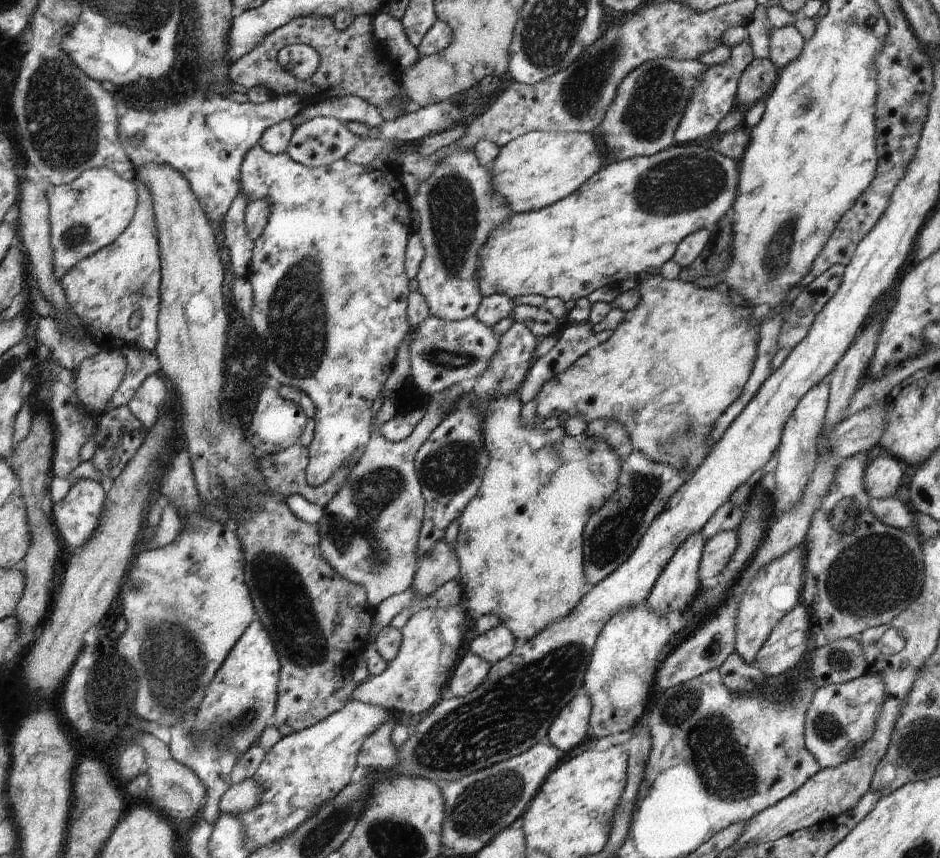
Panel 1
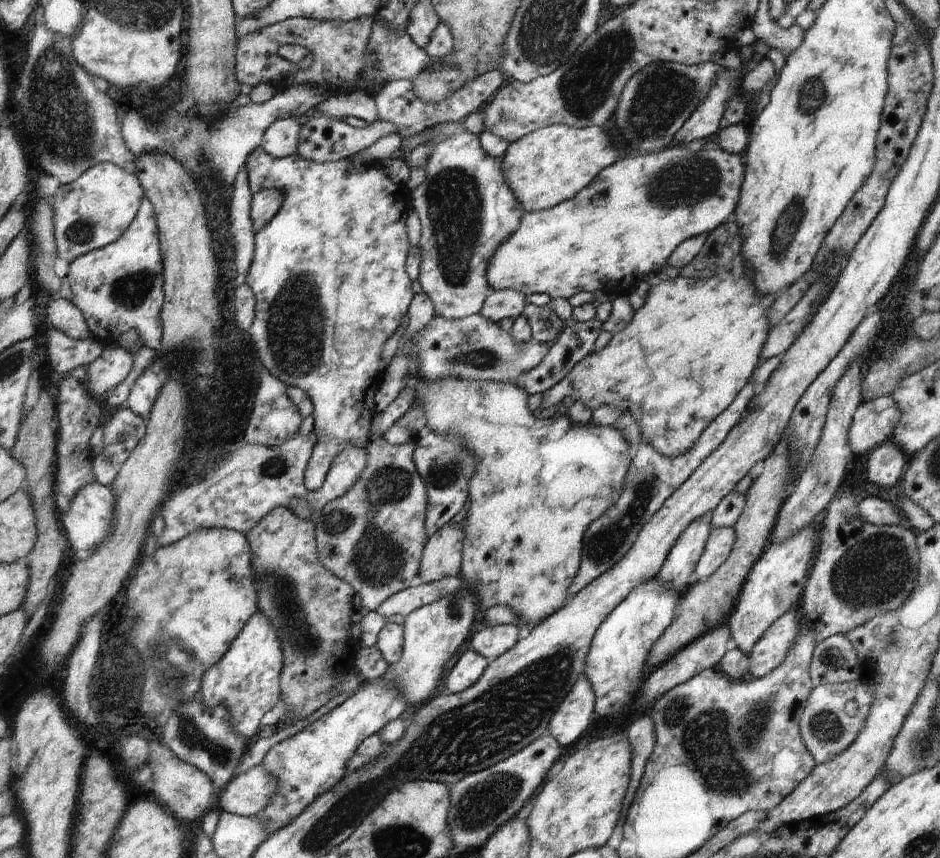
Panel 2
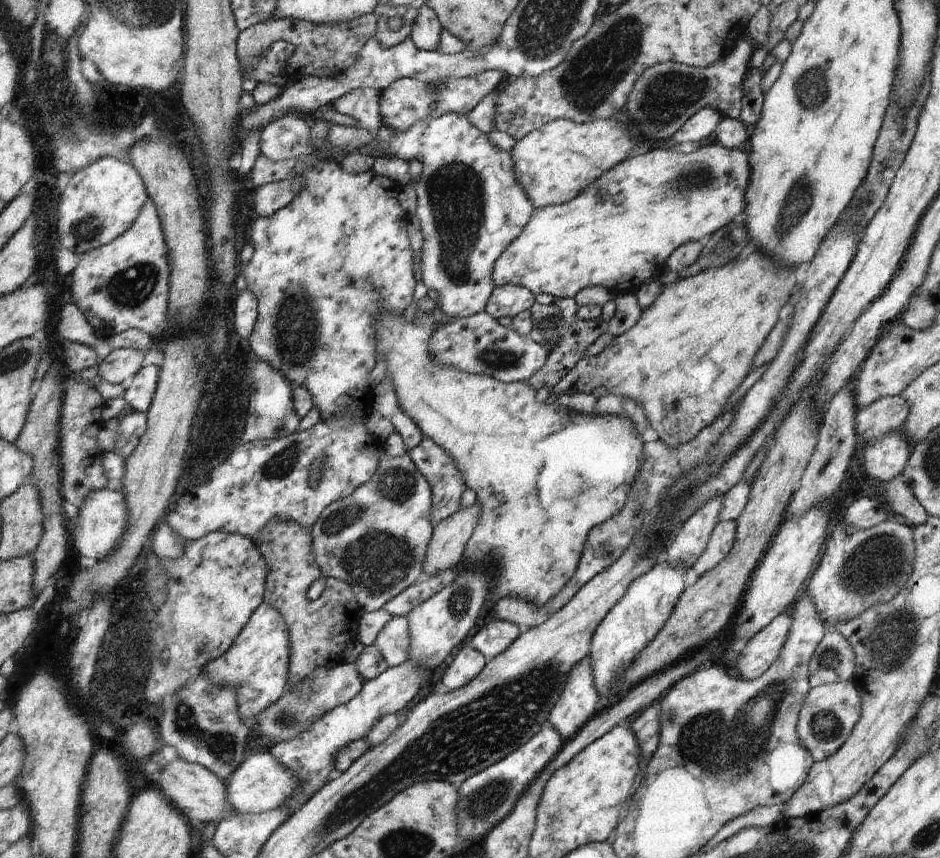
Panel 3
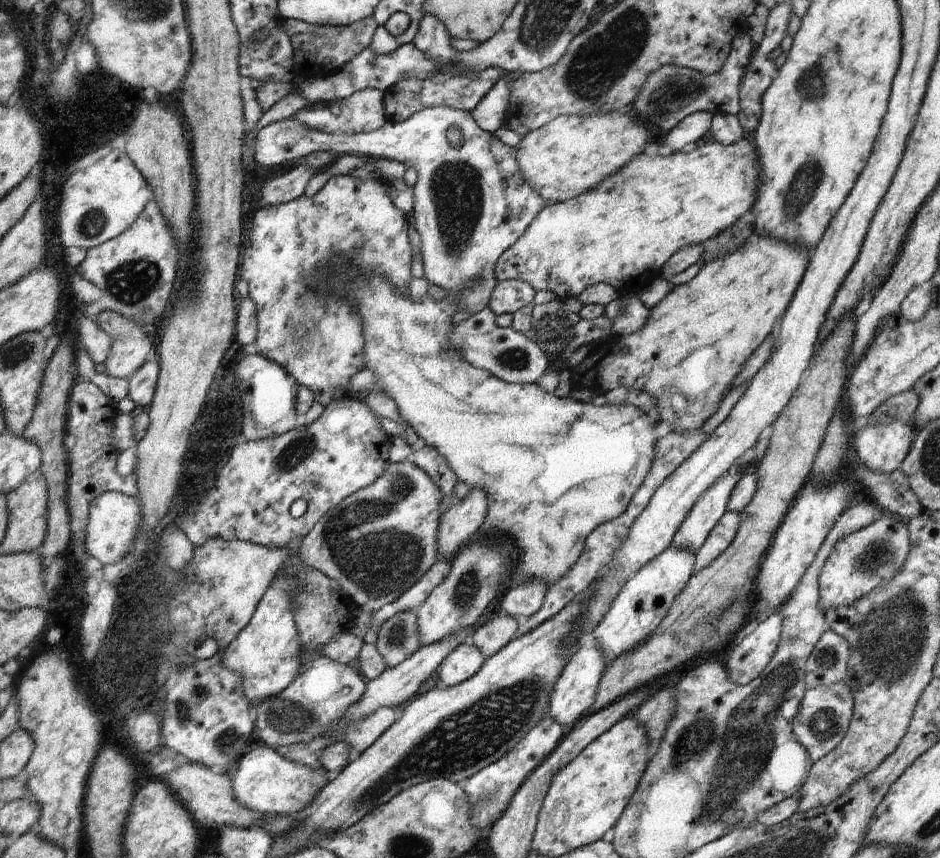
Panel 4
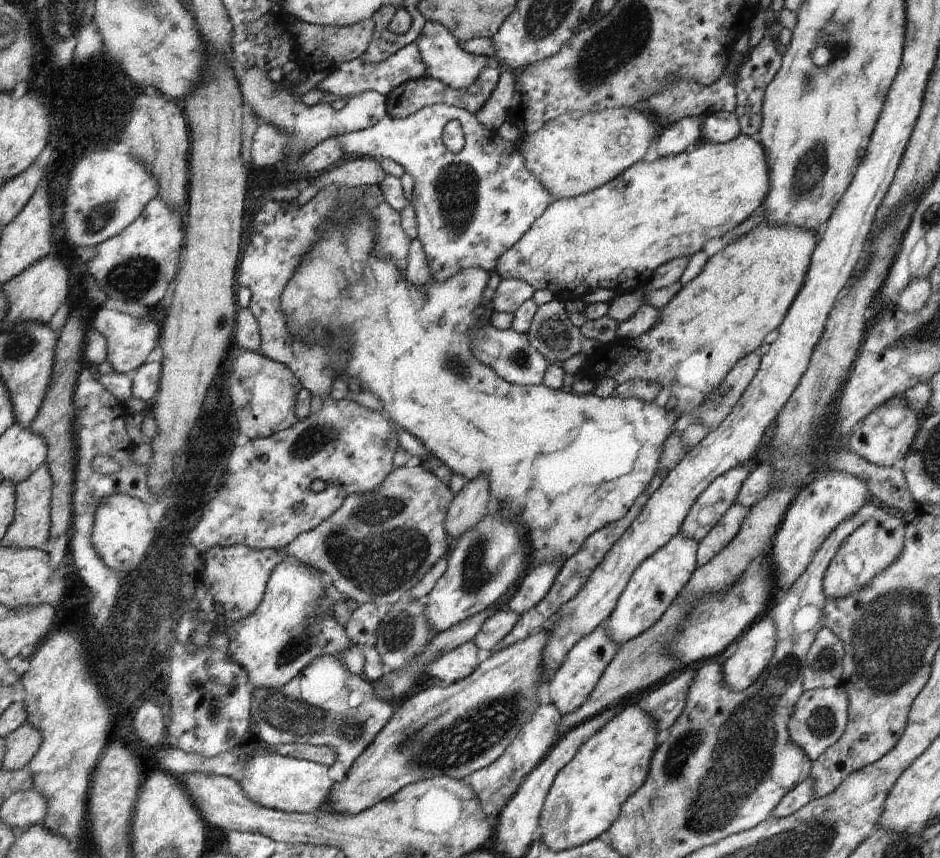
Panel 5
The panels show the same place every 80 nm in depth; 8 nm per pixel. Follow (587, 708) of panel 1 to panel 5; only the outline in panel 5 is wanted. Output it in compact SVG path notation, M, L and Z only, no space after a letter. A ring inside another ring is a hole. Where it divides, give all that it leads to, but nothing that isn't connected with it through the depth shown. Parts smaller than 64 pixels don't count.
M600 626L588 636L581 638L568 651L556 674L551 678L550 686L548 686L550 704L554 705L562 716L578 710L588 700L591 692L598 684L606 665L614 658L620 648L620 645L611 641L609 637L606 638L606 636L603 627Z

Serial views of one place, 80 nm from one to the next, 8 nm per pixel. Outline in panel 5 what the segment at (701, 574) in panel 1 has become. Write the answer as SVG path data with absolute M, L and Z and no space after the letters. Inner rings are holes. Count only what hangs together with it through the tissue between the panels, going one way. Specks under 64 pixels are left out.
M734 503L699 542L697 566L710 562L738 534L749 508Z

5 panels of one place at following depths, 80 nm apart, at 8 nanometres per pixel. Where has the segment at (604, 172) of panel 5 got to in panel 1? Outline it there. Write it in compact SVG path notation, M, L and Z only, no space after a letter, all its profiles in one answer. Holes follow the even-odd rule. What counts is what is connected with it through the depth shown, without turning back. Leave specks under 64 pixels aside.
M528 132L508 142L501 148L498 158L488 165L492 168L492 188L496 194L500 194L500 198L504 198L504 204L508 204L508 208L516 215L541 210L570 196L588 178L602 170L602 163L606 163L606 154L602 154L601 157L594 137L588 132Z

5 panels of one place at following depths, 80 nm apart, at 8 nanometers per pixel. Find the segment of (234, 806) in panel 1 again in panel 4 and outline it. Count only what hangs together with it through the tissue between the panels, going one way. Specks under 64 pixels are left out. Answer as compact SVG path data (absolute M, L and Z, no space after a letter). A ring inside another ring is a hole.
M265 745L244 753L230 777L236 800L247 809L267 815L295 815L305 809L321 788L328 784L326 773L324 768L312 769L282 758Z

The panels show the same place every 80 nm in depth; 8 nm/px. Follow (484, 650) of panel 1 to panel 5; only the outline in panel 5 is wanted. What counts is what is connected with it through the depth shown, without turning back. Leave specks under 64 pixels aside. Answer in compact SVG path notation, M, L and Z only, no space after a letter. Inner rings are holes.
M510 610L496 611L490 615L480 627L478 634L474 636L474 644L479 648L490 652L495 649L503 638L516 626L519 616Z

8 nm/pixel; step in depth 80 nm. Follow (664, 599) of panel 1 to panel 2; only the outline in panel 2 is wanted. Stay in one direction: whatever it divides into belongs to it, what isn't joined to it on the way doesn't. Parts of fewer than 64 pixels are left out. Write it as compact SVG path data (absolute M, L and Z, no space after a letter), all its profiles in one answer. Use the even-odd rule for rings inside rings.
M712 512L696 518L679 537L658 572L658 582L681 594L690 586L688 576L694 572L712 530Z

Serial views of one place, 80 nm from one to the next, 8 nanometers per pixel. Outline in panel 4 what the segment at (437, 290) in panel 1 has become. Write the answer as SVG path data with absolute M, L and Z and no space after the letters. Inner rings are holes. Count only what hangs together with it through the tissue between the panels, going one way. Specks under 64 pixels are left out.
M432 107L413 114L401 123L386 121L384 126L369 133L340 133L331 135L309 129L296 119L282 119L262 128L256 135L255 162L265 167L278 166L304 158L313 152L330 151L338 155L352 154L373 160L388 159L404 163L413 168L418 175L413 186L413 221L421 238L424 278L430 284L444 288L447 295L461 293L455 300L455 306L469 315L476 314L489 306L497 285L495 264L506 250L512 246L528 228L534 217L551 202L545 201L525 179L517 163L516 148L510 148L493 134L482 130L471 111L451 109L450 107ZM448 128L461 130L464 143L458 148L450 145L446 137Z

